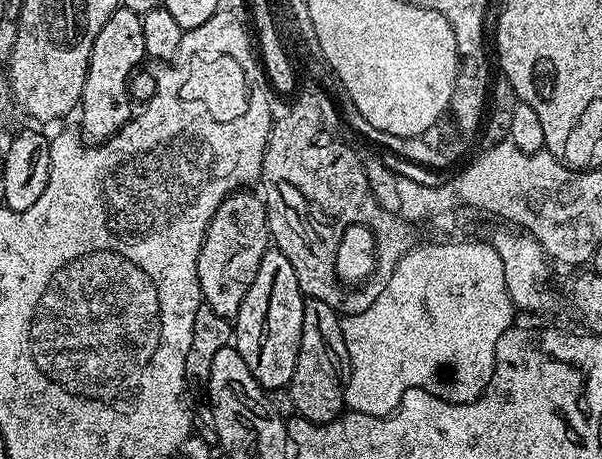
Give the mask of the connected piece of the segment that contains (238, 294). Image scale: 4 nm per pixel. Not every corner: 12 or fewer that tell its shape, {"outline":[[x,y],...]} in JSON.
{"outline":[[226,196],[198,254],[205,306],[238,314],[271,242],[266,204]]}

